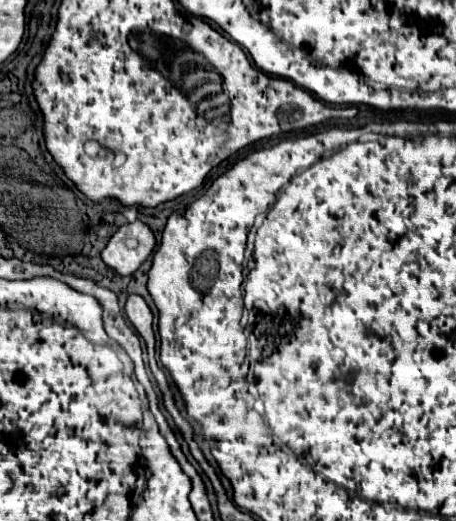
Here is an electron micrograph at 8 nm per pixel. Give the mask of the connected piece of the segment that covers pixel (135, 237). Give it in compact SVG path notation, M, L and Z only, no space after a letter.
M139 219L131 225L123 225L101 251L101 259L107 267L119 275L133 275L141 263L153 253L155 235Z

